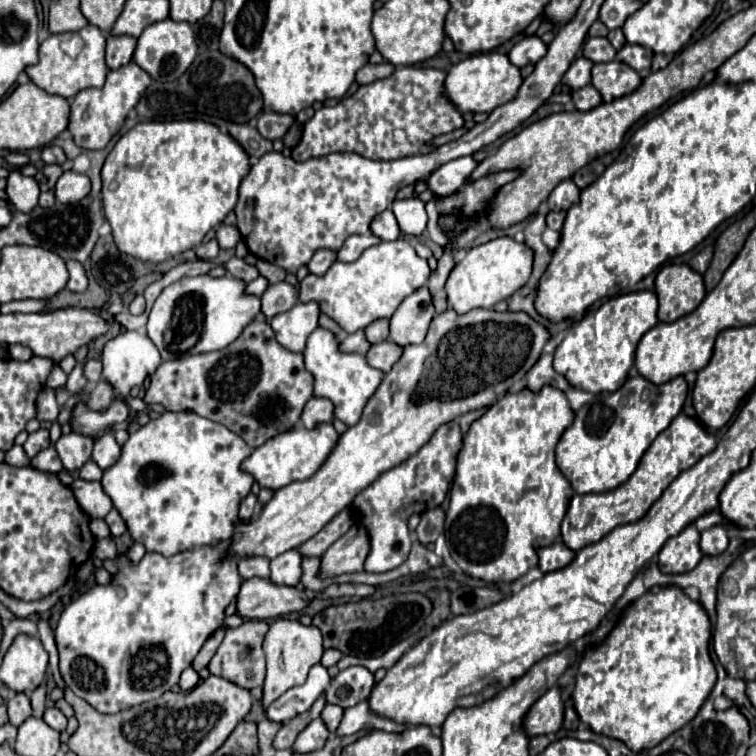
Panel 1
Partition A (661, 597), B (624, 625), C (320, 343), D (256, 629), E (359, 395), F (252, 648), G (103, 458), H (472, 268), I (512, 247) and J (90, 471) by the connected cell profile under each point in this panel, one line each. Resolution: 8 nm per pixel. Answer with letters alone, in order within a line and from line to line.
A B
C E
D F
G
H I
J

